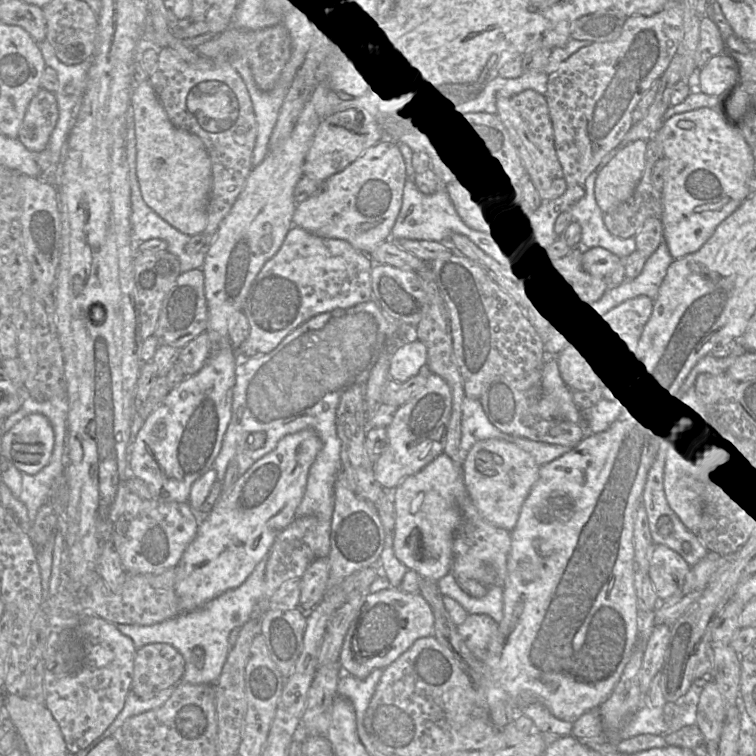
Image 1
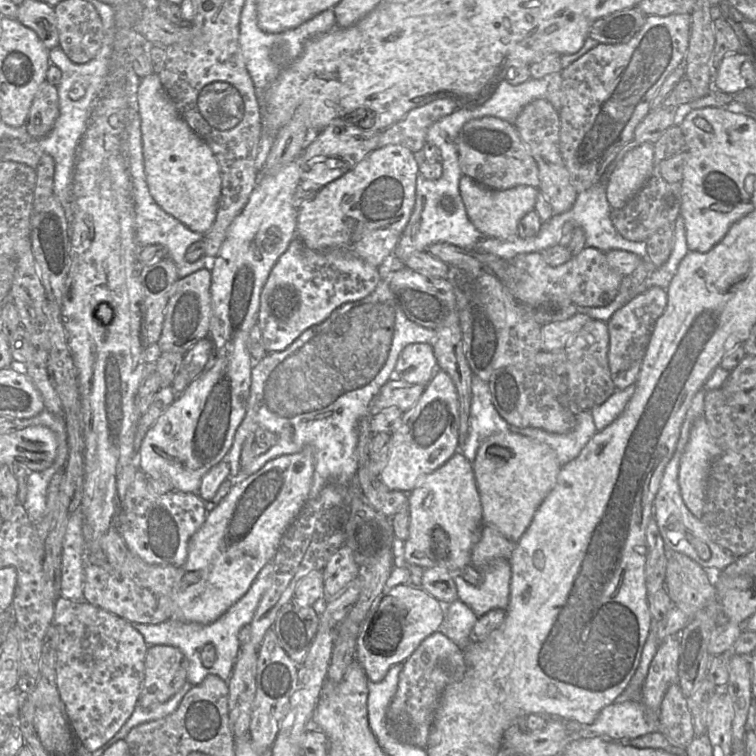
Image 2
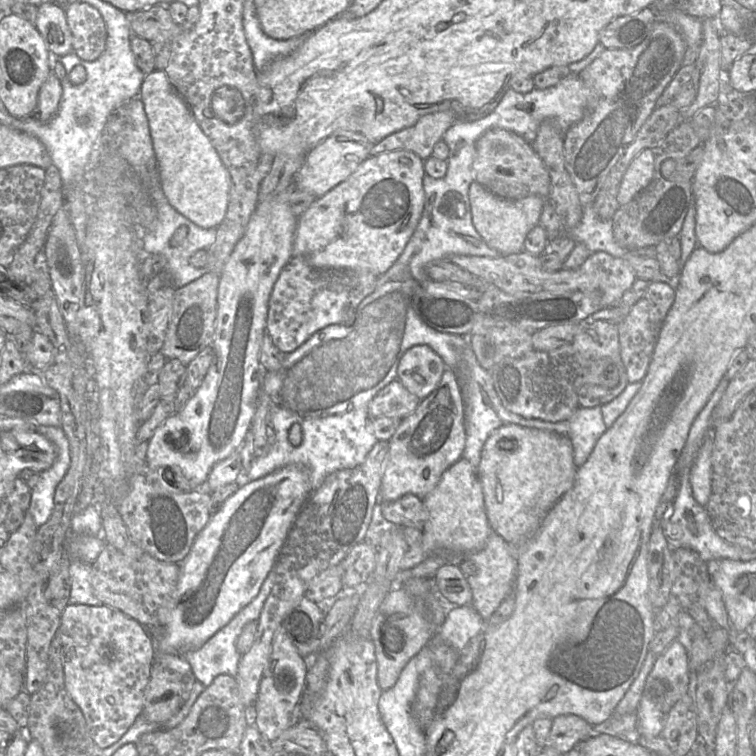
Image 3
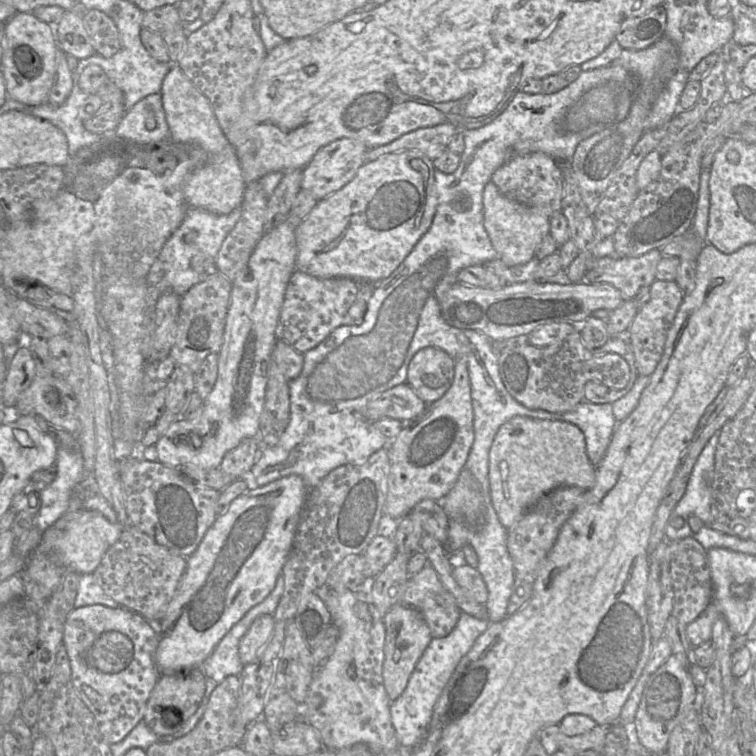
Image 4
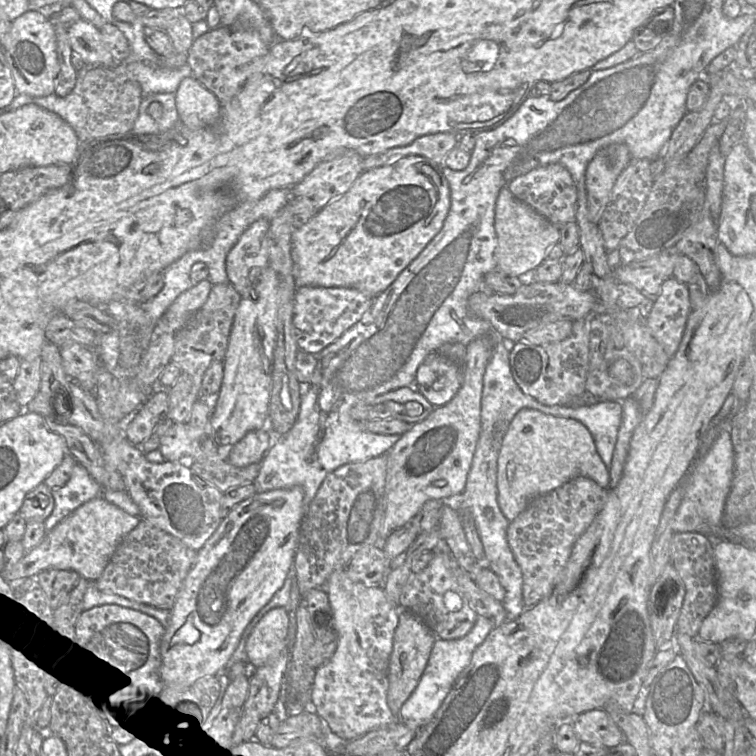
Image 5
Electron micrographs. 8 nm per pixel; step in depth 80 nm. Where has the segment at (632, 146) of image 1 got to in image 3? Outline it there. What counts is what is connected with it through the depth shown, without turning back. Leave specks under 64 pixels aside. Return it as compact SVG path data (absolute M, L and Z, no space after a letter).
M651 148L644 149L632 160L619 187L617 200L620 206L631 201L651 182L654 175L654 162L655 153Z

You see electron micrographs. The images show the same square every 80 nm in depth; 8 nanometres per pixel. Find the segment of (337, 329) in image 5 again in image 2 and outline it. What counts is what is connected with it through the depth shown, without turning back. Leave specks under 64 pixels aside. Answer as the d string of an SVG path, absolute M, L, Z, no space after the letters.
M297 236L273 266L260 294L257 326L268 353L280 352L338 307L365 298L380 280L378 269L343 249L314 251Z

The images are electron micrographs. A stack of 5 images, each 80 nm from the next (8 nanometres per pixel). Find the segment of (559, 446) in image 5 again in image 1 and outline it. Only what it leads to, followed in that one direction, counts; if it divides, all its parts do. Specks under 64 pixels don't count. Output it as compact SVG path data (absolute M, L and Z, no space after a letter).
M500 439L477 442L462 462L464 483L479 514L490 524L509 532L517 524L522 505L539 477L539 468L529 453Z

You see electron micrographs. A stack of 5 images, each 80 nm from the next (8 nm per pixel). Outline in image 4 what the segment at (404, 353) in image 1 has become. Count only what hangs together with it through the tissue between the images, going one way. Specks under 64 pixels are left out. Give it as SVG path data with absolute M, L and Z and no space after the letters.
M435 347L422 348L409 363L406 384L421 400L427 404L433 403L450 388L455 365L456 361L443 350Z

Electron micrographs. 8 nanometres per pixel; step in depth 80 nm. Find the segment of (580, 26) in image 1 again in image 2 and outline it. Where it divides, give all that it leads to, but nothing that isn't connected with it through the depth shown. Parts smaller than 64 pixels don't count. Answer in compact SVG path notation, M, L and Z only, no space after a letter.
M637 7L616 11L594 21L588 36L601 44L626 43L642 29L647 16Z

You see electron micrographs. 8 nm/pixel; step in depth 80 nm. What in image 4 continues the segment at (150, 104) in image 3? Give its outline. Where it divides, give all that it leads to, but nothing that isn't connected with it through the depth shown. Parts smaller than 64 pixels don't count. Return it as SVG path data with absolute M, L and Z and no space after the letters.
M177 65L171 67L163 80L160 95L170 131L169 141L194 144L208 154L206 164L191 172L184 181L182 191L187 205L218 215L229 214L239 208L246 183L236 152L219 126L210 101Z

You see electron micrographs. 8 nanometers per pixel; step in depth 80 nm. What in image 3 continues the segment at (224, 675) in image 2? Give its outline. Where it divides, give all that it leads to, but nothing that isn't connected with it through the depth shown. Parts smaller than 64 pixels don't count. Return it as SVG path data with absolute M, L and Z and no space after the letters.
M271 568L267 577L265 578L261 588L256 597L244 606L235 616L213 636L211 636L202 646L186 651L183 656L190 663L193 674L198 682L204 686L212 683L214 678L218 675L227 674L235 677L238 673L238 666L240 661L240 653L237 649L237 639L241 634L243 628L252 621L257 621L264 602L269 595L274 584L274 570Z

